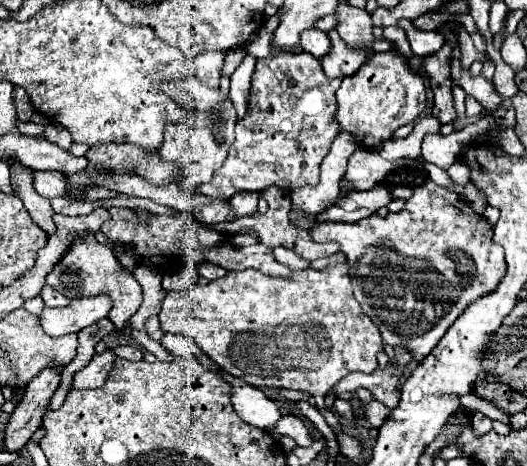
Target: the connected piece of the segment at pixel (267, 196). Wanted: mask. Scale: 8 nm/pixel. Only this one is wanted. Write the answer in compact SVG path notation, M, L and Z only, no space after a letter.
M269 187L261 191L259 195L269 203L269 209L265 215L253 213L253 215L245 215L234 222L210 225L209 228L229 237L232 237L239 229L255 231L259 237L259 243L263 243L267 249L275 249L279 245L293 247L295 233L293 229L289 229L289 221L287 221L289 193L277 187Z

